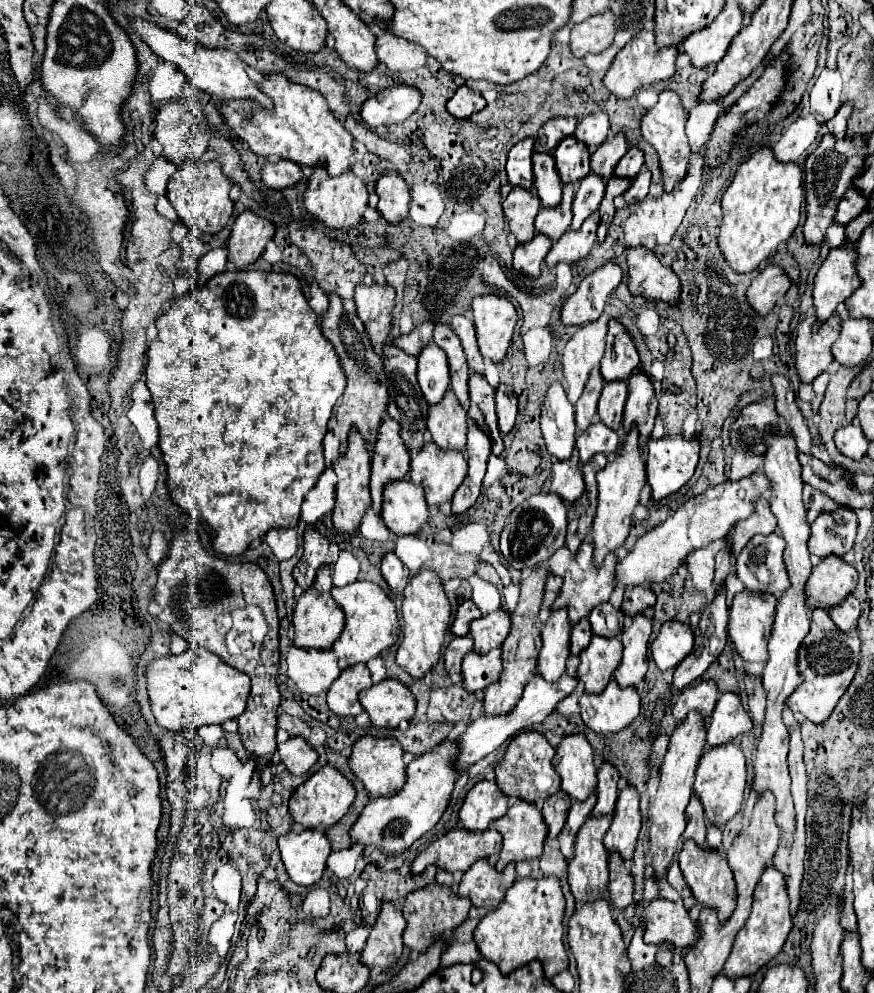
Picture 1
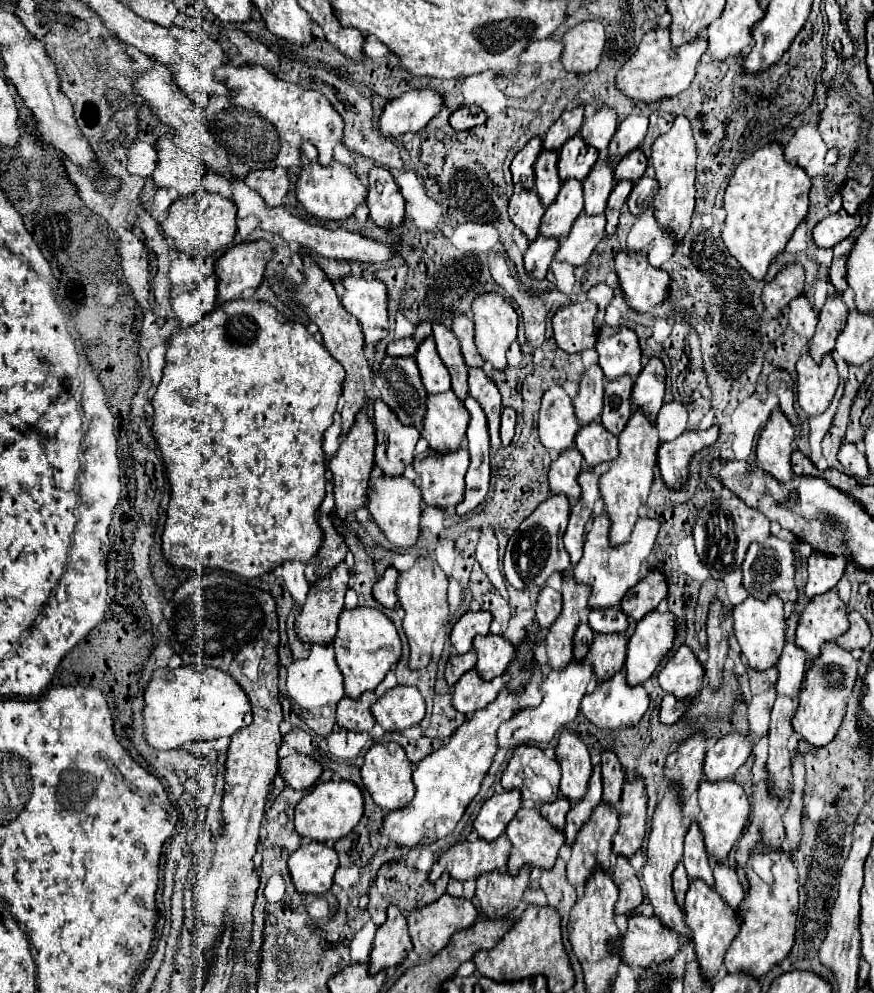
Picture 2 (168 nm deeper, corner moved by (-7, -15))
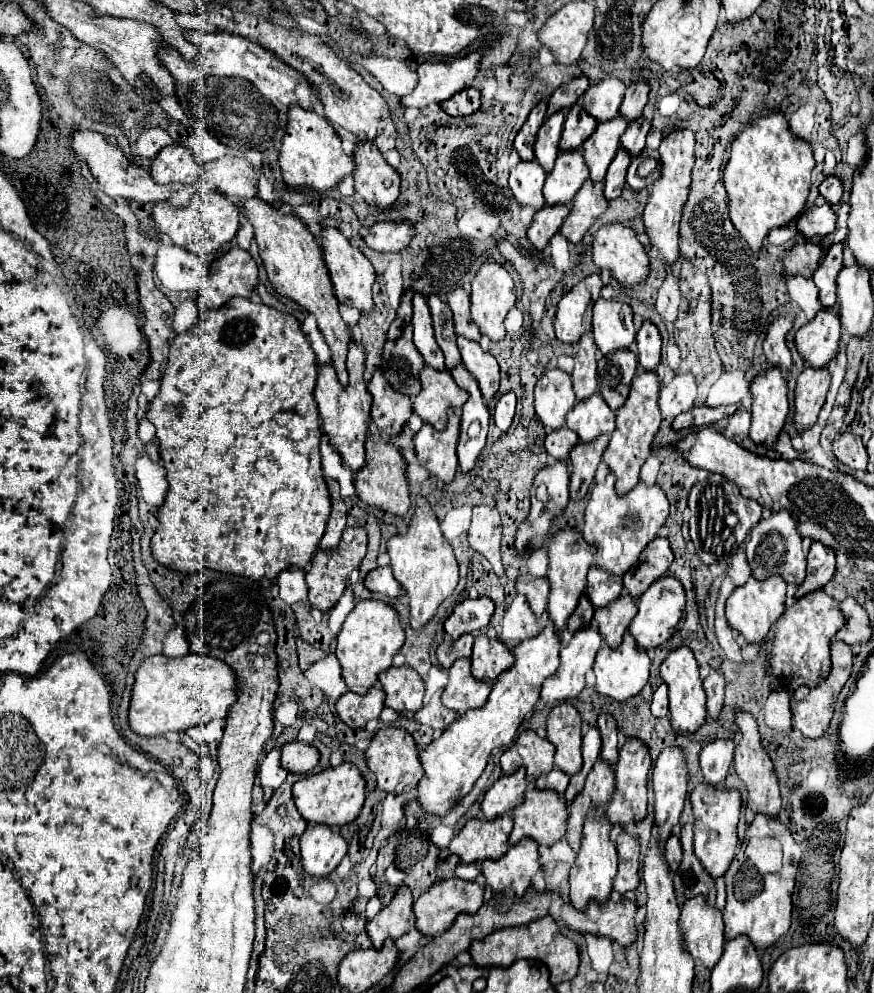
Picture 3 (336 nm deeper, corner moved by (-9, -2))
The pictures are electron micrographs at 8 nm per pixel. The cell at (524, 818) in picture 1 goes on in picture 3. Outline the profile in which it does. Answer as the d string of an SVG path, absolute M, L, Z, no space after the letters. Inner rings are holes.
M529 790L525 792L525 800L521 806L513 810L513 832L511 832L511 846L515 846L521 838L531 838L537 844L553 846L557 840L565 836L567 830L567 806L561 802L559 794L553 794L551 790Z

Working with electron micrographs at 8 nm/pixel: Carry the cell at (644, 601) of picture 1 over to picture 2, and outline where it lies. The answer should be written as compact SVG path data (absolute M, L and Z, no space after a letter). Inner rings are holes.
M651 569L621 601L623 613L633 617L635 621L643 619L649 611L653 611L661 599L667 595L667 579L659 569Z

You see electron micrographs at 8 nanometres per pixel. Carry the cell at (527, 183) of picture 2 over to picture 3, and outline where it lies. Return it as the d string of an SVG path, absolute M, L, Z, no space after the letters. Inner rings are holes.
M541 102L539 106L535 106L527 118L527 122L523 124L523 128L519 130L515 142L513 142L513 148L515 152L519 154L521 160L535 160L535 154L533 154L533 144L535 144L535 138L537 138L537 132L545 120L545 110L547 110L547 104Z

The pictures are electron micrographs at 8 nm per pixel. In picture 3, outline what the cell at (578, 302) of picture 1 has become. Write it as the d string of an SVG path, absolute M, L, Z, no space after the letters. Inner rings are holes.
M599 274L587 276L583 282L573 286L571 292L567 292L557 306L557 320L555 320L555 334L561 342L575 344L581 340L583 334L591 332L591 326L583 326L585 314L589 308L597 302L601 296L603 282Z

